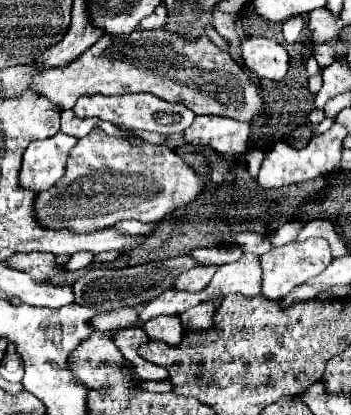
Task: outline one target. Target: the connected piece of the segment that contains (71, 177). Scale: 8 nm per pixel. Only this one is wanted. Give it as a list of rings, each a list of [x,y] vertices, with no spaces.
[[[93,129],[87,137],[79,139],[77,145],[71,149],[65,175],[47,191],[37,193],[33,203],[33,217],[45,229],[69,229],[75,233],[105,229],[123,219],[157,223],[177,207],[189,205],[201,193],[203,183],[205,179],[199,177],[189,165],[185,165],[183,159],[171,147],[151,143],[133,145],[117,137],[109,137],[103,129]]]

